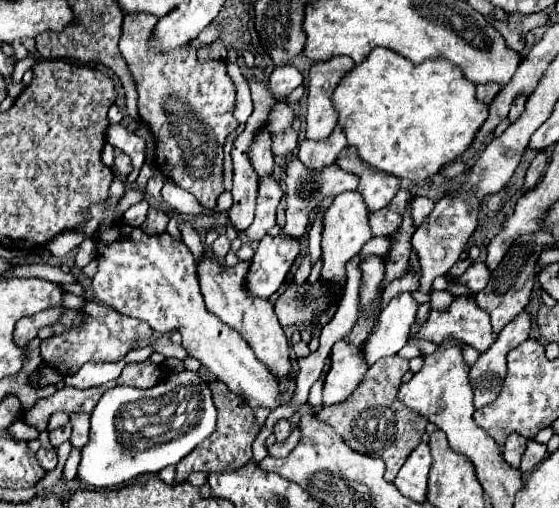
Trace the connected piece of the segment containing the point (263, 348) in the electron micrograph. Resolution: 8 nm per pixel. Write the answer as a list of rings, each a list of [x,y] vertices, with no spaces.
[[[204,257],[198,263],[198,279],[200,279],[200,289],[206,301],[206,307],[210,313],[214,313],[222,323],[232,327],[242,335],[242,339],[252,347],[256,357],[270,369],[270,373],[278,379],[280,393],[286,391],[290,385],[294,373],[292,373],[292,361],[290,361],[290,343],[284,333],[284,329],[278,325],[278,317],[274,313],[274,307],[268,299],[258,299],[258,297],[248,297],[244,291],[244,277],[248,273],[250,261],[240,261],[236,267],[222,267],[216,259]]]

